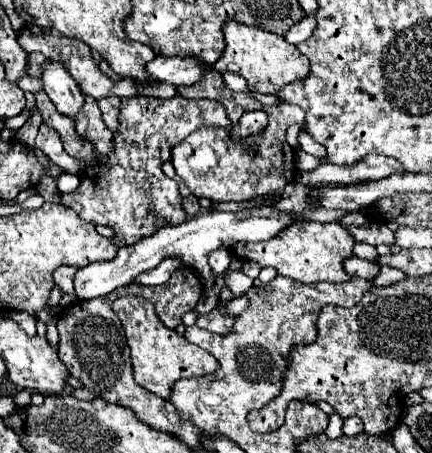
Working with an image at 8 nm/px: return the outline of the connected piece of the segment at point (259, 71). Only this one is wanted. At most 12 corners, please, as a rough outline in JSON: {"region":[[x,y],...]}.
{"region":[[228,20],[214,70],[276,94],[308,76],[284,36]]}

